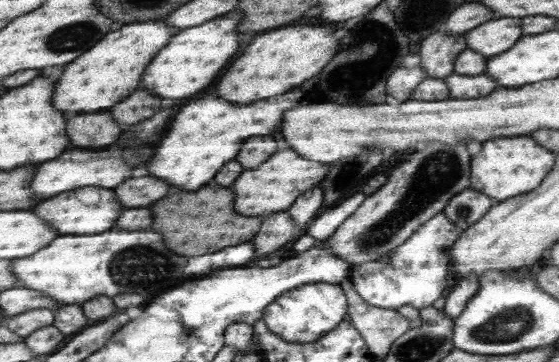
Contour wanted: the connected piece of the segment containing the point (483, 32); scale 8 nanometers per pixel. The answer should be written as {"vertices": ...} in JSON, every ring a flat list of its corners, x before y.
{"vertices":[[495,19,495,21,487,21,483,23,483,27,475,27,475,31,465,33,467,39,467,47,491,57,491,55,499,55,507,49,511,49,515,45,515,41,521,37,521,19]]}

